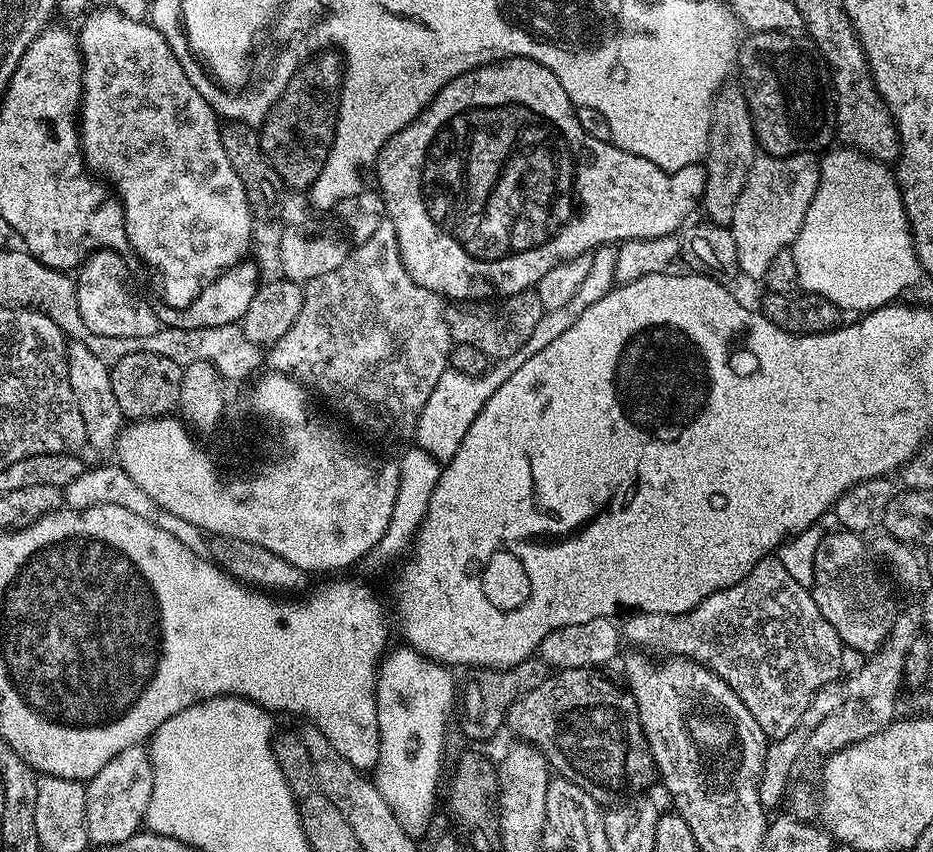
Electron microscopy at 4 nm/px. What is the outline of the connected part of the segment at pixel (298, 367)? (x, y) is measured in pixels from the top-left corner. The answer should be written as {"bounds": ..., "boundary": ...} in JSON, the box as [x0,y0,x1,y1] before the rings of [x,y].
{"bounds":[267,218,454,433],"boundary":[[[385,218],[366,242],[355,245],[338,270],[330,270],[330,274],[322,274],[322,278],[307,281],[306,287],[322,288],[322,296],[326,296],[322,306],[330,306],[330,312],[324,310],[322,314],[332,314],[332,306],[340,308],[340,304],[348,308],[346,334],[352,334],[348,336],[352,340],[287,340],[284,336],[267,349],[267,367],[273,372],[295,374],[300,378],[305,376],[309,385],[320,384],[336,407],[344,409],[346,418],[355,427],[357,424],[369,433],[373,428],[380,428],[380,424],[408,424],[408,420],[412,420],[412,412],[421,408],[420,404],[426,406],[424,396],[430,398],[428,388],[433,388],[432,384],[438,386],[438,378],[448,371],[449,353],[454,341],[444,321],[445,305],[441,297],[418,286],[400,262],[391,220]]]}

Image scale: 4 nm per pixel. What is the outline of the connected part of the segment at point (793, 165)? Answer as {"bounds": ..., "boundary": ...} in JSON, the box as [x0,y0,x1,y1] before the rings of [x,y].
{"bounds":[730,150,820,278],"boundary":[[[808,150],[795,152],[792,156],[760,154],[750,166],[746,186],[742,186],[742,194],[738,194],[738,202],[730,221],[734,246],[738,246],[738,266],[743,275],[763,278],[770,262],[774,262],[778,254],[789,251],[795,245],[802,230],[802,222],[806,222],[806,210],[810,210],[810,202],[814,202],[814,194],[820,185],[820,166],[817,157],[812,155]]]}

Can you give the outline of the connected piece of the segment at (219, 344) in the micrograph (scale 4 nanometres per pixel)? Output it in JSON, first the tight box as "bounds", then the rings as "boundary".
{"bounds":[140,322,262,382],"boundary":[[[236,322],[216,326],[216,332],[170,332],[164,326],[153,336],[140,338],[140,352],[162,354],[181,366],[194,362],[210,362],[220,371],[220,375],[230,382],[246,379],[259,364],[262,364],[261,345],[252,342]]]}

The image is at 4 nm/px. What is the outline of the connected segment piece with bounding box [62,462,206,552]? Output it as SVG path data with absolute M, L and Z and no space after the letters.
M119 463L104 464L101 468L85 467L84 472L78 474L78 478L74 478L74 482L70 482L62 491L64 504L74 510L86 510L94 504L122 506L122 510L130 510L132 514L154 522L168 534L174 534L174 538L181 540L192 552L203 549L206 536L202 529L186 522L186 518L178 518L178 514L170 514L170 510L158 507L154 498L150 498L150 494L146 494L146 490L142 490L142 486L138 486L138 482L134 482L134 478L130 478L130 474L126 474Z

